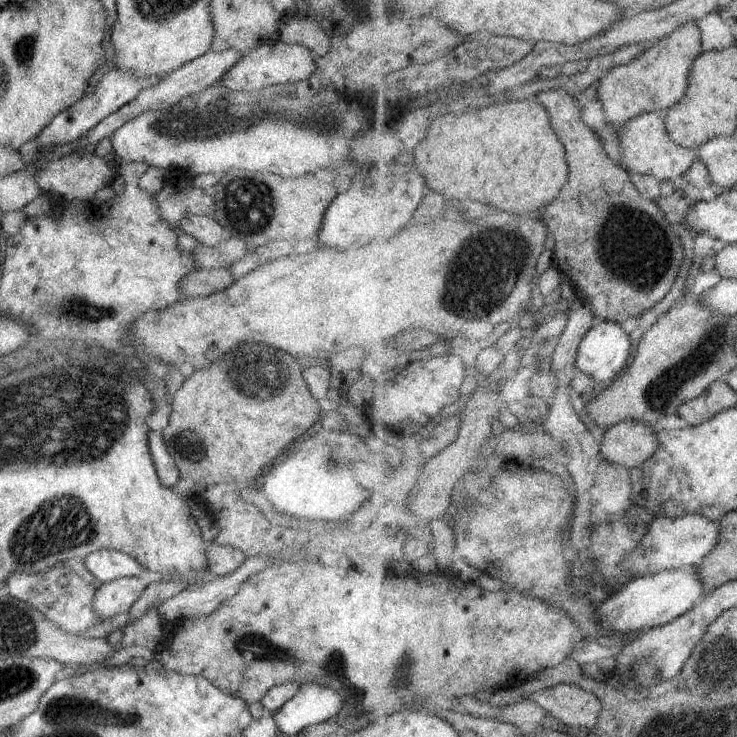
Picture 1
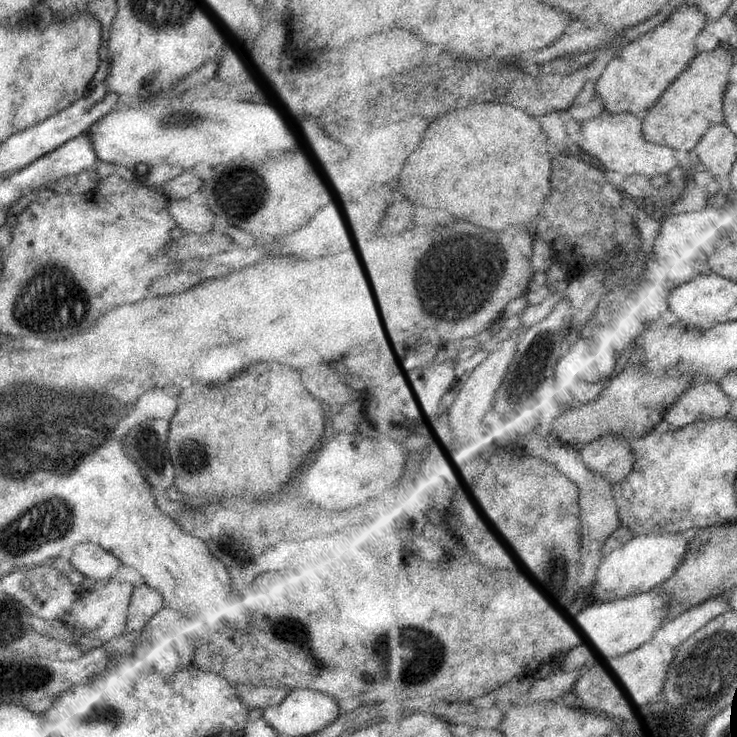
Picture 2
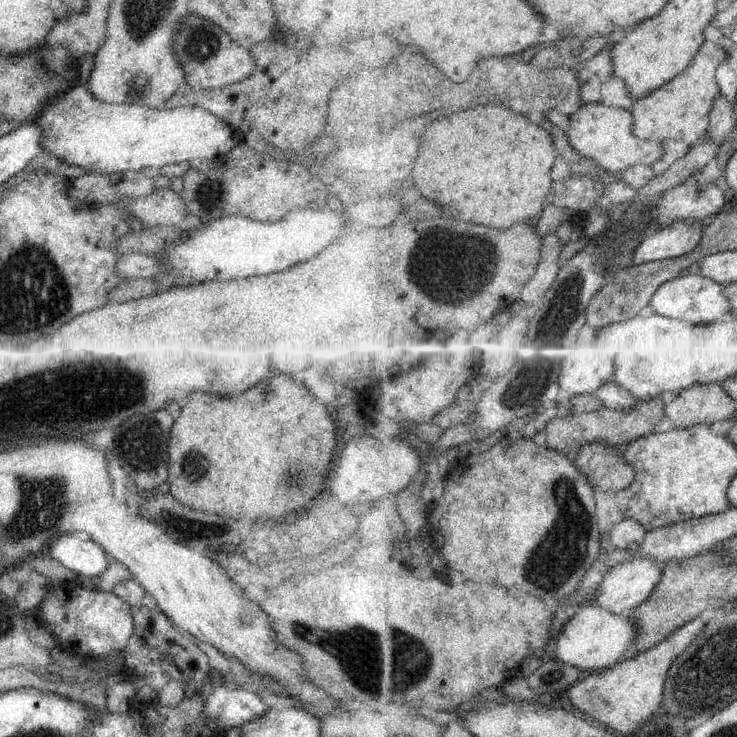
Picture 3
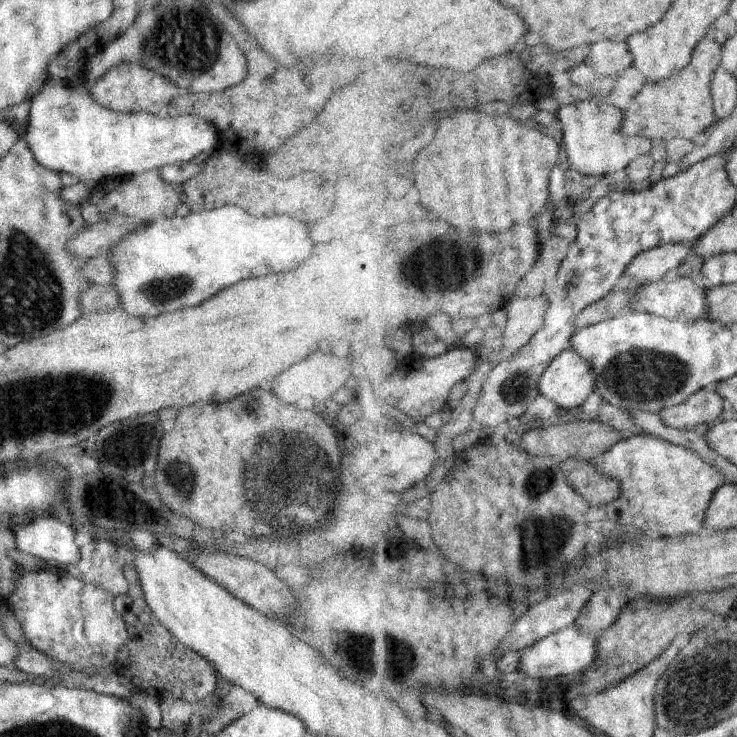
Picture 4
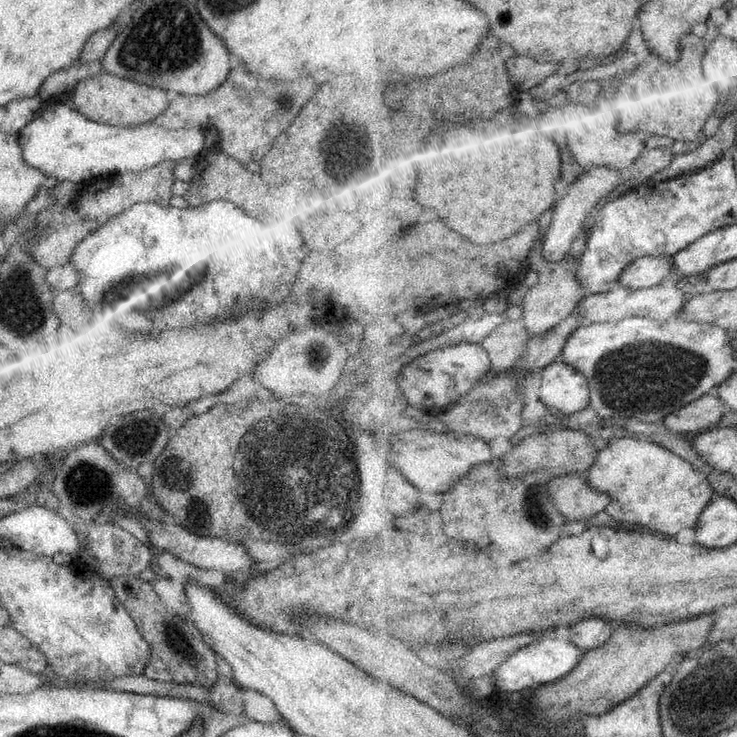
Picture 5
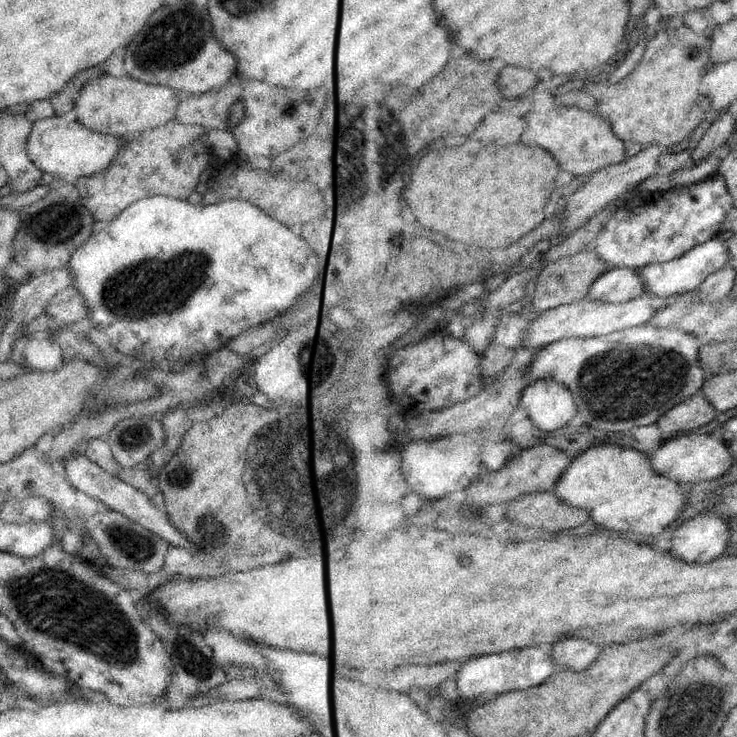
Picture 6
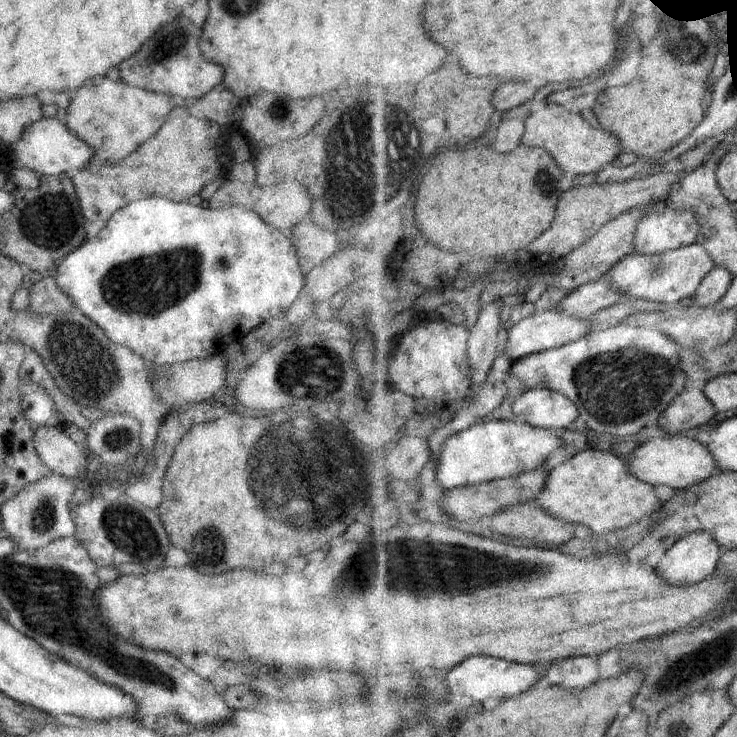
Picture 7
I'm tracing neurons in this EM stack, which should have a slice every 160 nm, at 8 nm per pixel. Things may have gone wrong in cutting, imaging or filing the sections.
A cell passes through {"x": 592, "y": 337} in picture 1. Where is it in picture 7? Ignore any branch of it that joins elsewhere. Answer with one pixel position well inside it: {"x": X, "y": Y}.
{"x": 550, "y": 410}

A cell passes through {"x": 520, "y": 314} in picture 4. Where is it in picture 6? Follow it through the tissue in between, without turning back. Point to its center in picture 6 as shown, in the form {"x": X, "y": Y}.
{"x": 566, "y": 282}

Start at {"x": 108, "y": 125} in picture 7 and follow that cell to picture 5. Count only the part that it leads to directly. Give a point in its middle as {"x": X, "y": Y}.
{"x": 106, "y": 99}

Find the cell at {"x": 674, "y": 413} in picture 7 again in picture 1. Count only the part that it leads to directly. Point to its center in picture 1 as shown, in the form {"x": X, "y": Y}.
{"x": 721, "y": 397}

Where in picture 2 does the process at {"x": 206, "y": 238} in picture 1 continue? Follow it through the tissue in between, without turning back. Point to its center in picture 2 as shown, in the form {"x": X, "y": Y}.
{"x": 191, "y": 215}

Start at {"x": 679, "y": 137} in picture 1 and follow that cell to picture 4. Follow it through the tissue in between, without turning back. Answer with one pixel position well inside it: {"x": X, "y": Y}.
{"x": 682, "y": 107}

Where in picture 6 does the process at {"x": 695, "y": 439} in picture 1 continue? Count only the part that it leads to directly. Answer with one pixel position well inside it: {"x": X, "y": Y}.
{"x": 616, "y": 483}

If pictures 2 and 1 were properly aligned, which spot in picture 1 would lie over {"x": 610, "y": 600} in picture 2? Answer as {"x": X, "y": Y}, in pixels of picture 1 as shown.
{"x": 618, "y": 596}

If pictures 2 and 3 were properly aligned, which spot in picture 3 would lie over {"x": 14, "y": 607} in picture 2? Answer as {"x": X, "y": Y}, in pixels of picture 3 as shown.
{"x": 20, "y": 606}

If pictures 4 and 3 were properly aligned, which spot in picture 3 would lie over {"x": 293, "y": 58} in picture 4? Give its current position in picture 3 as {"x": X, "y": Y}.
{"x": 288, "y": 58}

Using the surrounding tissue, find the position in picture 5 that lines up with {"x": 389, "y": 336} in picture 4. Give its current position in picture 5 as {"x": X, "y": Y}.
{"x": 394, "y": 334}

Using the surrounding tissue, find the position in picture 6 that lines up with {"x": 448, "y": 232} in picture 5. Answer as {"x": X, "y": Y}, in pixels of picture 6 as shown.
{"x": 437, "y": 234}

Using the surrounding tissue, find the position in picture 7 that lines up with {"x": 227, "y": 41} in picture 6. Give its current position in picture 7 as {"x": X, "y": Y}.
{"x": 219, "y": 41}

